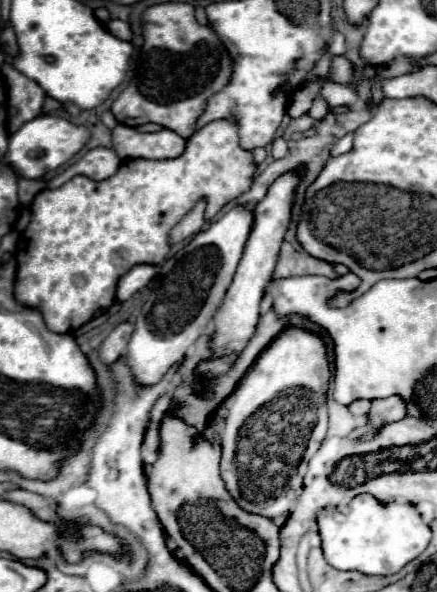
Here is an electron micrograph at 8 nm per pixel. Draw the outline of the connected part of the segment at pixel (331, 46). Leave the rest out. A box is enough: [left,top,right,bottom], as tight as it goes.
[325,32,347,54]

